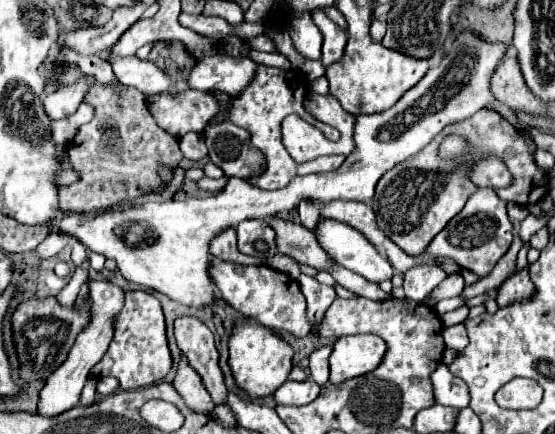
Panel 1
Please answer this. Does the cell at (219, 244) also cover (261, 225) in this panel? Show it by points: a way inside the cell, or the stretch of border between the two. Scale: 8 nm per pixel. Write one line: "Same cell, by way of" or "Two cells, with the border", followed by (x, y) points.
Two cells, with the border (236, 227), (236, 242), (239, 251), (241, 253), (244, 253), (245, 255), (253, 256), (256, 258), (264, 258), (265, 260)

